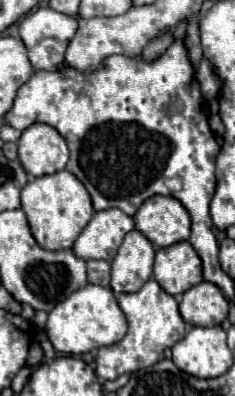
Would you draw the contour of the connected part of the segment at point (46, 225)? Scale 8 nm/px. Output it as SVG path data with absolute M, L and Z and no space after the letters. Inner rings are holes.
M69 171L37 177L31 183L27 183L21 191L21 209L27 215L35 241L49 251L71 249L81 229L85 229L85 225L91 221L95 213L85 185Z

